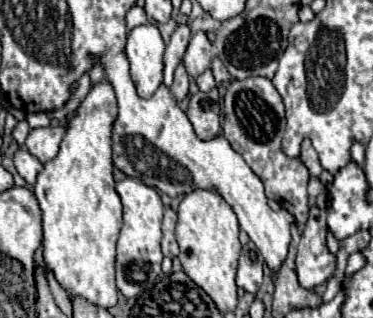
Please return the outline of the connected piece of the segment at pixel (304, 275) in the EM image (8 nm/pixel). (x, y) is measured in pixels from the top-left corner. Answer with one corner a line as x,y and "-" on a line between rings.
312,207
296,255
298,281
306,289
328,281
336,267
336,257
326,249
326,211

